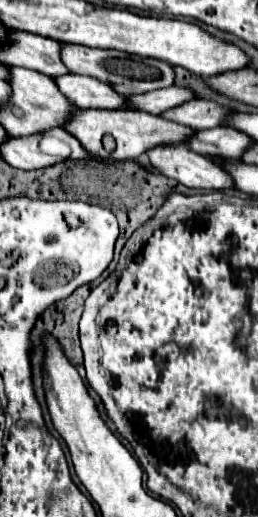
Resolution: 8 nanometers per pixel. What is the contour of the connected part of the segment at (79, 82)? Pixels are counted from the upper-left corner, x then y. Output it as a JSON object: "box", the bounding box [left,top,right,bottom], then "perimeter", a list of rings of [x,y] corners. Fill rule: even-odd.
{"box":[56,74,128,110],"perimeter":[[[66,74],[56,78],[56,84],[66,96],[78,104],[80,108],[96,108],[96,110],[126,110],[128,100],[126,96],[118,94],[108,84],[92,78],[92,76],[78,76]]]}

